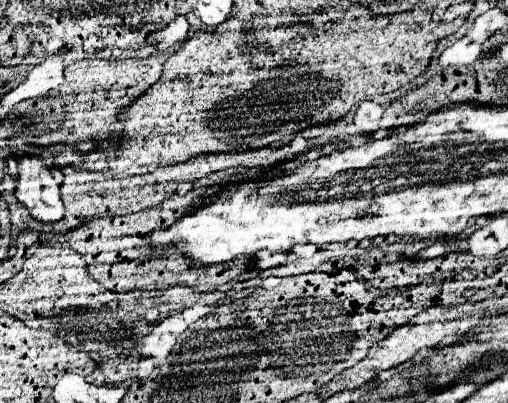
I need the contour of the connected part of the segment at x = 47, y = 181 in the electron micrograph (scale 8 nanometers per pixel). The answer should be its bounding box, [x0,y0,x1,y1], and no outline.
[17,157,65,223]

